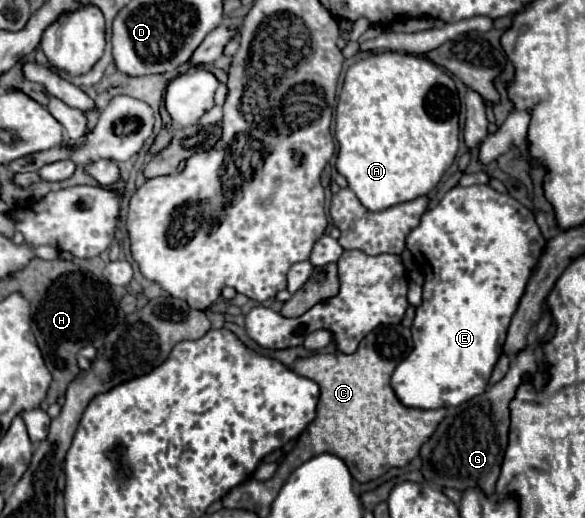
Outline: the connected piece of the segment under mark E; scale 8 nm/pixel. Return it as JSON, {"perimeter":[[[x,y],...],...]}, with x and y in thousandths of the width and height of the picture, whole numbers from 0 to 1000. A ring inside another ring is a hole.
{"perimeter":[[[834,357],[776,361],[742,403],[721,415],[718,434],[694,458],[694,481],[708,492],[718,523],[725,527],[721,585],[711,593],[704,624],[708,678],[670,724],[670,751],[694,786],[773,786],[827,759],[841,712],[858,681],[868,624],[926,477],[930,458],[909,407],[872,376],[851,373]]]}

